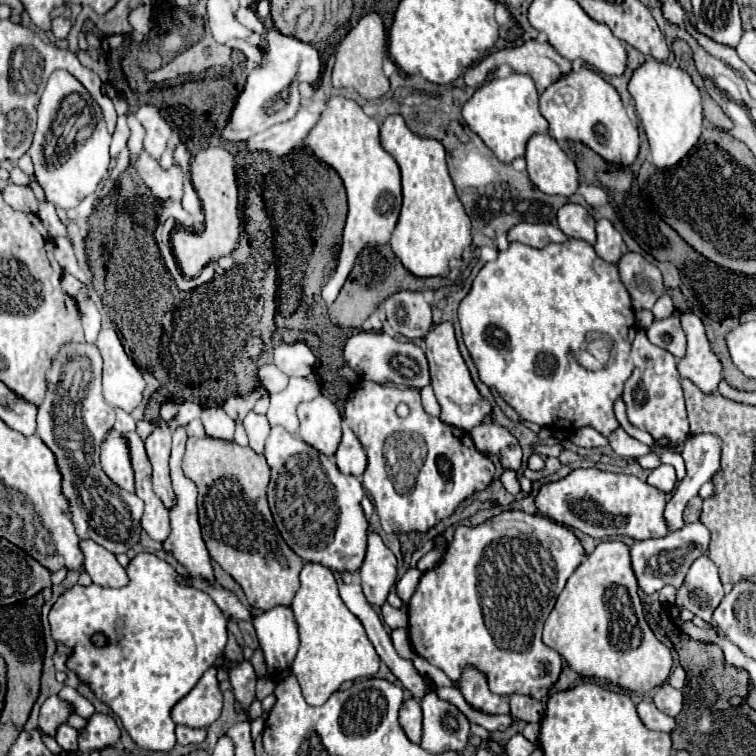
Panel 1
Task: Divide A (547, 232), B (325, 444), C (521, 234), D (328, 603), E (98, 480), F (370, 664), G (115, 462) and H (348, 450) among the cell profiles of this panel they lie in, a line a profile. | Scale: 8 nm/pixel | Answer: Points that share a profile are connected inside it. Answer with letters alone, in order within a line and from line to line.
A C
B
D F
E
G
H

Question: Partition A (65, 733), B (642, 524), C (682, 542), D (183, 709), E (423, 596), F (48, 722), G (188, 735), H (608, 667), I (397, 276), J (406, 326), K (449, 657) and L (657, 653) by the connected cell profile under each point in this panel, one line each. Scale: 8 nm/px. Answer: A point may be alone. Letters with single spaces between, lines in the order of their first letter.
A
B
C
D
E K
F
G
H L
I
J

